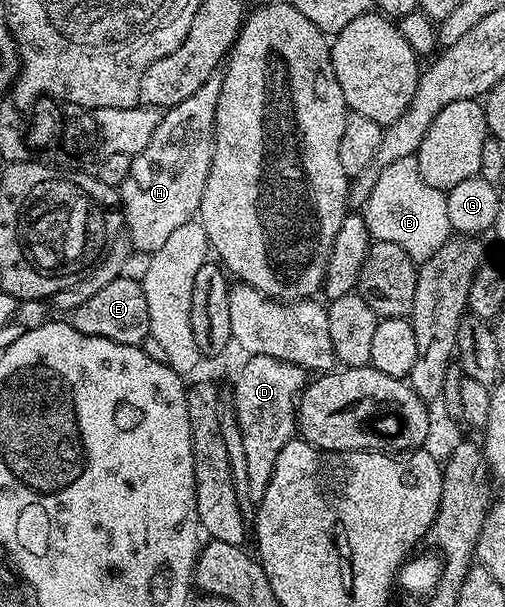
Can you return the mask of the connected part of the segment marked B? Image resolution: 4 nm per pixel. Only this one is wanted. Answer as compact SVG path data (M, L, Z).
M415 156L390 162L380 174L374 190L362 207L362 215L373 241L394 242L417 262L430 259L453 235L447 213L447 198L441 189L422 178Z

